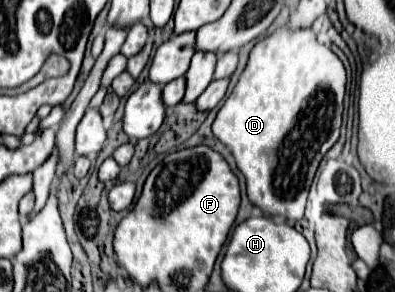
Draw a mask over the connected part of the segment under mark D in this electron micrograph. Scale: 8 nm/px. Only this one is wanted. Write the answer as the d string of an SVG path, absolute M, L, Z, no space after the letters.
M281 27L253 47L239 83L213 121L213 135L231 149L237 169L245 175L249 201L265 215L281 215L287 221L303 219L307 193L319 161L339 139L345 81L341 59L329 47L321 45L311 29L289 31Z

